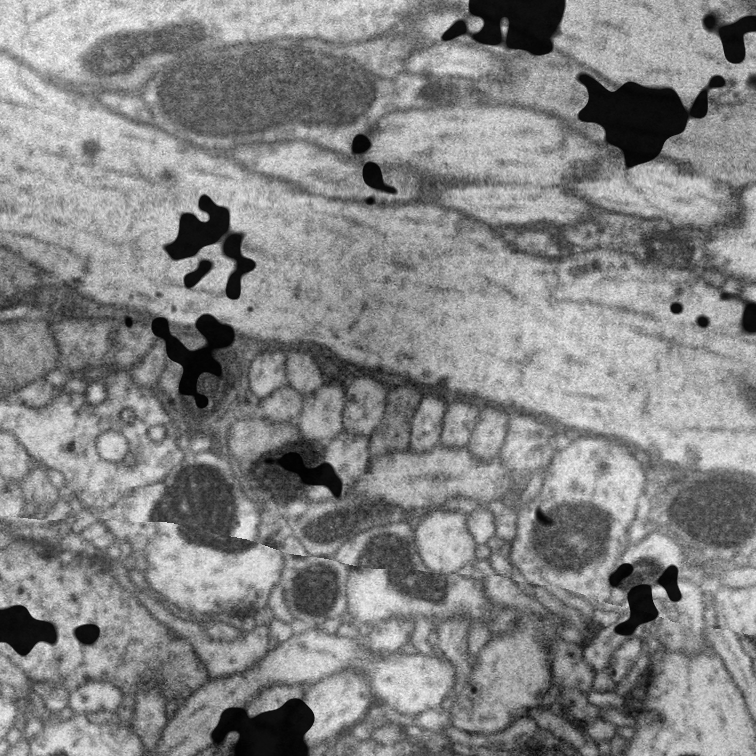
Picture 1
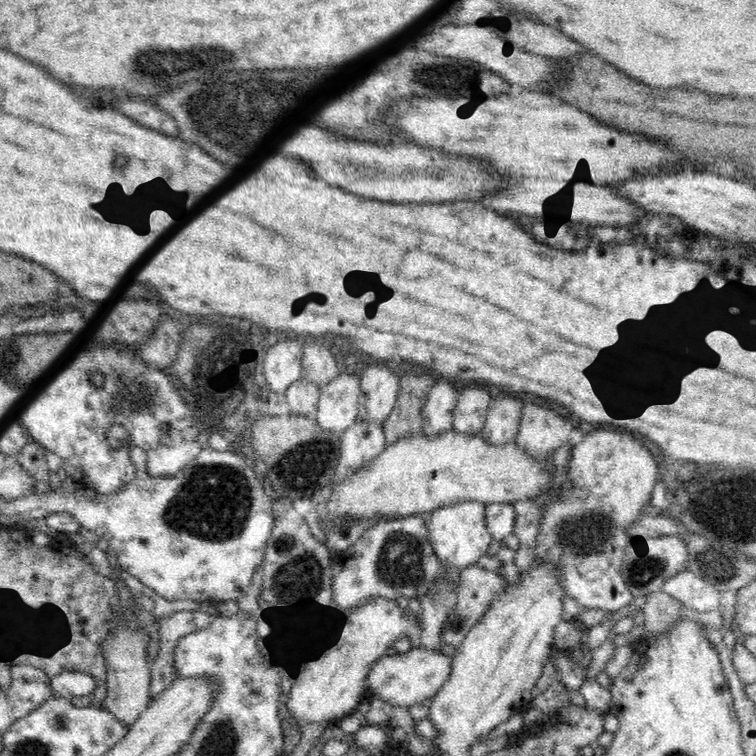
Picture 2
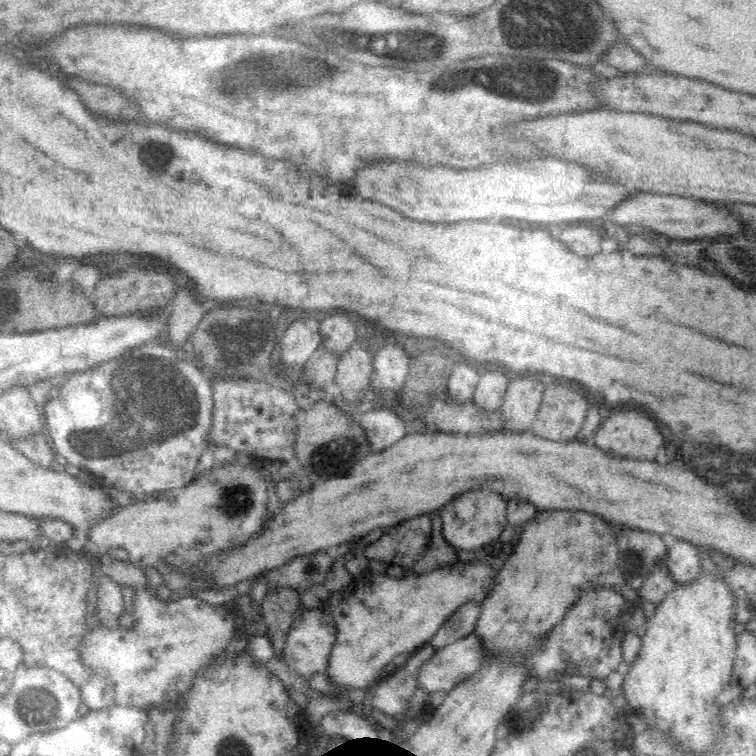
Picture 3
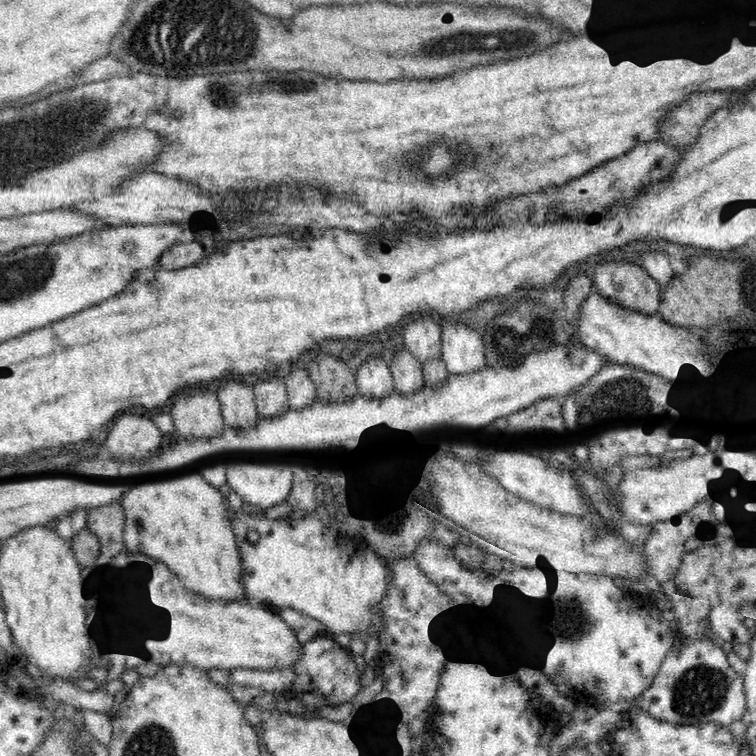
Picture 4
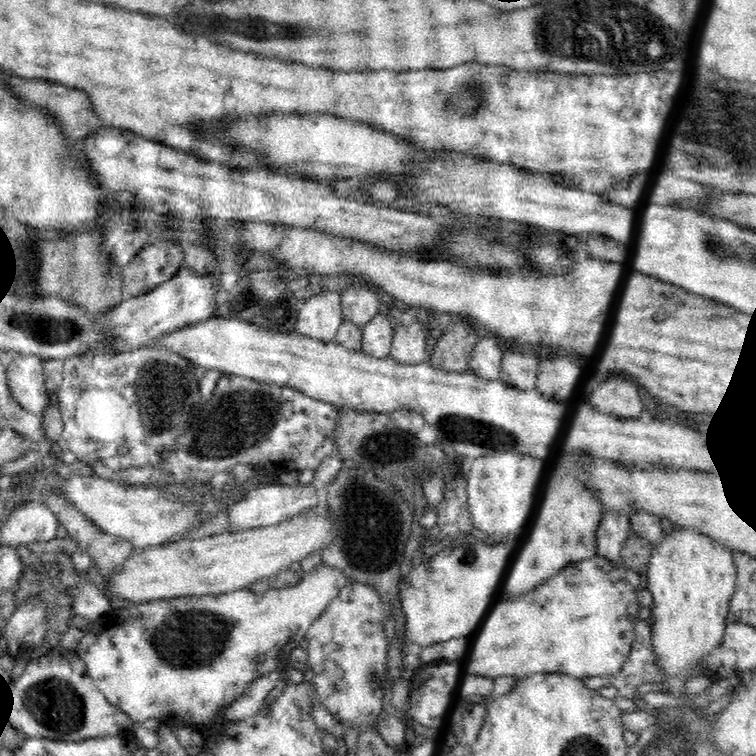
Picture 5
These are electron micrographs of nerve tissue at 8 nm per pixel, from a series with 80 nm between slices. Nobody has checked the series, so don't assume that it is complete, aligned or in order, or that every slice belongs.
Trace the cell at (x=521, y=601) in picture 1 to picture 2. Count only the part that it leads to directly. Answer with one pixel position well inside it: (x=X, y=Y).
(x=478, y=586)

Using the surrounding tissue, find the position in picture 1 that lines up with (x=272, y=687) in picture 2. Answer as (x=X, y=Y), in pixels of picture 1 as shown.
(x=290, y=692)

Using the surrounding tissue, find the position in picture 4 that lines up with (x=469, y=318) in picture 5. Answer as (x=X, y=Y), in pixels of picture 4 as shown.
(x=311, y=333)

